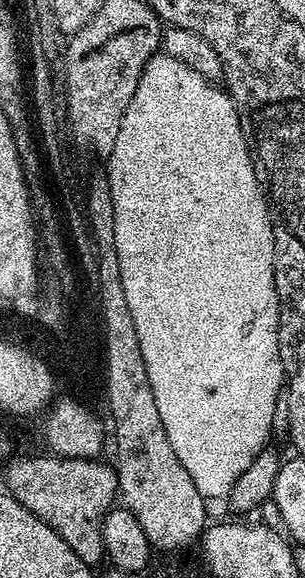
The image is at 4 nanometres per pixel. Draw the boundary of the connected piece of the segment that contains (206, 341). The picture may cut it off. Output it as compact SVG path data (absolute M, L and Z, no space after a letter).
M157 55L148 60L134 99L126 107L122 127L118 127L118 139L114 151L106 159L106 172L110 195L114 199L114 243L117 245L122 286L126 293L127 306L130 307L134 321L164 321L164 339L160 351L156 353L156 375L148 377L154 391L154 403L158 403L158 415L162 415L162 427L166 427L166 439L174 447L174 455L190 471L194 487L206 499L222 498L228 495L235 481L269 444L268 432L272 429L272 420L276 417L276 400L281 400L282 386L286 378L278 351L278 327L280 326L280 300L274 287L274 235L272 220L268 214L268 200L264 198L256 172L252 166L252 156L248 154L248 144L239 120L220 121L216 113L200 114L200 105L196 102L195 80L179 81L175 73L184 73L183 62L167 55Z

